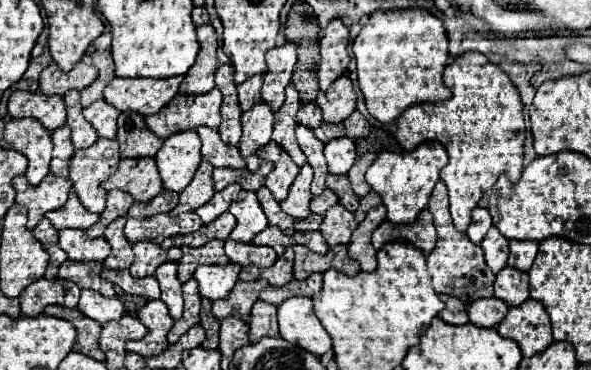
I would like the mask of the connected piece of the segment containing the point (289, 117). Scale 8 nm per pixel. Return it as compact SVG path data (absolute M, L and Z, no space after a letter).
M293 83L287 85L285 89L285 103L281 105L281 109L275 113L275 127L273 127L273 141L277 145L281 145L289 155L291 159L303 167L307 163L305 159L305 153L301 151L301 147L297 145L295 141L295 127L297 127L297 111L301 107L301 101L299 101L299 93L295 89Z

